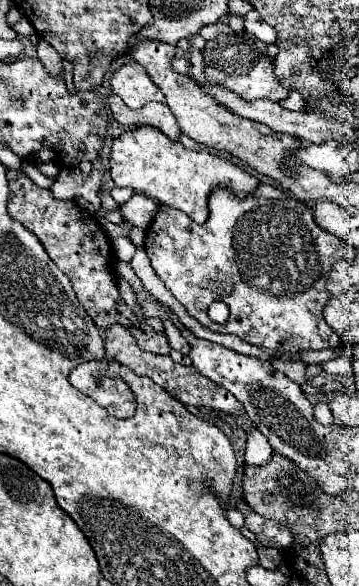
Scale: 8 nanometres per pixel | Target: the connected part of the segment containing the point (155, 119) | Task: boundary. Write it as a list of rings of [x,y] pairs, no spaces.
[[[110,93],[106,99],[104,99],[106,107],[110,109],[112,117],[122,123],[122,125],[128,125],[128,127],[142,127],[142,125],[148,125],[148,127],[156,127],[160,129],[168,139],[176,141],[178,139],[178,133],[180,129],[176,127],[176,119],[174,115],[170,113],[168,105],[162,105],[162,103],[148,103],[144,105],[142,109],[138,111],[130,111],[124,101],[120,97],[116,97],[114,93]]]

